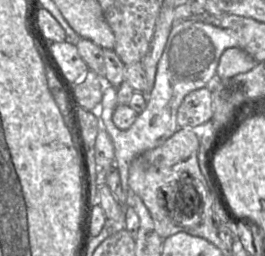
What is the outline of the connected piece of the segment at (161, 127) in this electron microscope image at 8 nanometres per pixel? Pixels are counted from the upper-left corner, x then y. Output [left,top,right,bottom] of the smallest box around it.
[101,20,239,193]

